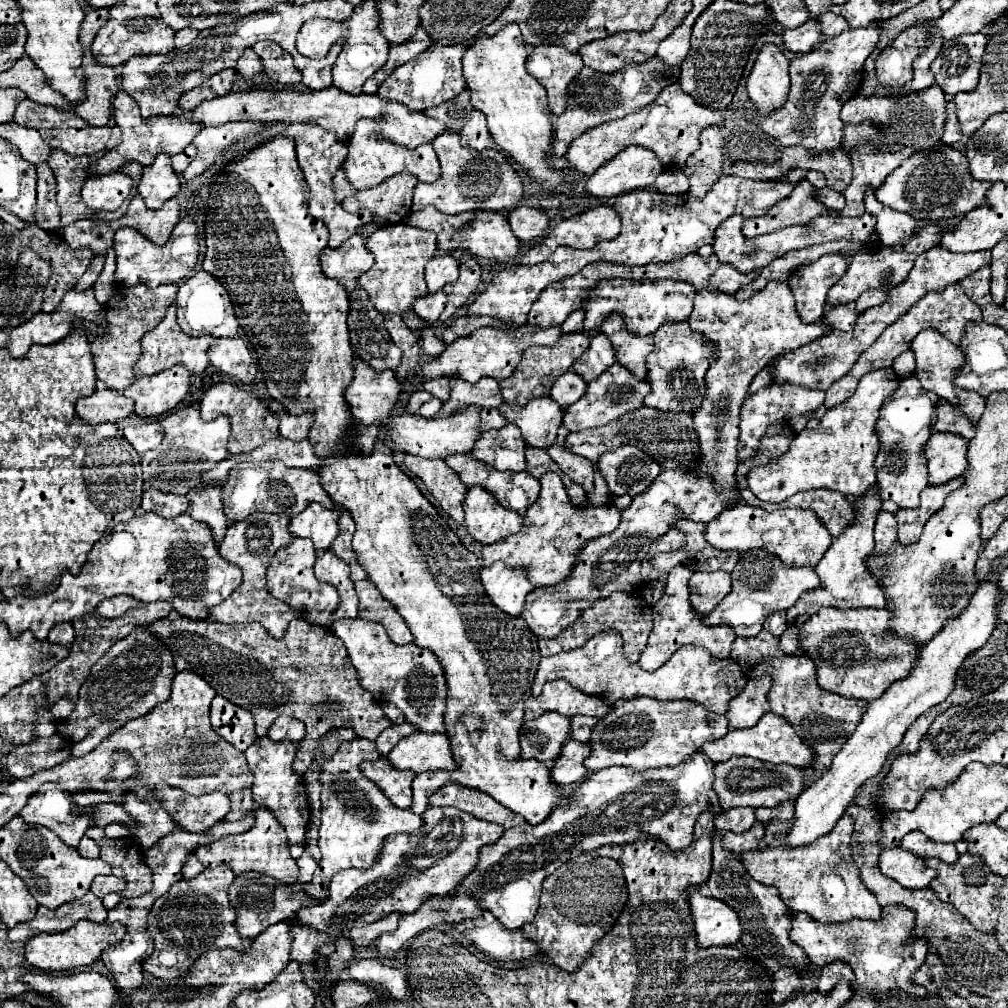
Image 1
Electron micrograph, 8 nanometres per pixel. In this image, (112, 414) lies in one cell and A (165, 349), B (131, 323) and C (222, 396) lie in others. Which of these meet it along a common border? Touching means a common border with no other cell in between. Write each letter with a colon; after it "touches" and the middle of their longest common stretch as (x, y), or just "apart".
A: apart
B: touches (115, 389)
C: apart

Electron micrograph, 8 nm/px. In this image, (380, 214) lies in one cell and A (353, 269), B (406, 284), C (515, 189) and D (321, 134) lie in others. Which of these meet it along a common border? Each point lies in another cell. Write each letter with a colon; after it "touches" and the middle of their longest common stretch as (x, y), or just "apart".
A: apart
B: touches (389, 224)
C: touches (412, 196)
D: touches (358, 211)

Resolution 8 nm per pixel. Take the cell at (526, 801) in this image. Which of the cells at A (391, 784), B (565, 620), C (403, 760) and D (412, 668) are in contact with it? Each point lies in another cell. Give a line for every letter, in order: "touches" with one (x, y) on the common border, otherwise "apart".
A: touches (412, 790)
B: touches (529, 627)
C: touches (452, 757)
D: touches (443, 676)

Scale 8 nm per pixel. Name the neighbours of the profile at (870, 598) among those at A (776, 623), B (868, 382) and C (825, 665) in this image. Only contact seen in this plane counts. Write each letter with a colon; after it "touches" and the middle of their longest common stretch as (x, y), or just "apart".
A: touches (786, 619)
B: touches (867, 491)
C: touches (839, 608)

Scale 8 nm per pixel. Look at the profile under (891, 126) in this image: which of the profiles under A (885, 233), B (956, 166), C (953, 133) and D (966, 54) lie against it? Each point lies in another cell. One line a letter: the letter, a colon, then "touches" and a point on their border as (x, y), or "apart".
A: touches (863, 196)
B: touches (905, 159)
C: touches (944, 122)
D: touches (943, 90)

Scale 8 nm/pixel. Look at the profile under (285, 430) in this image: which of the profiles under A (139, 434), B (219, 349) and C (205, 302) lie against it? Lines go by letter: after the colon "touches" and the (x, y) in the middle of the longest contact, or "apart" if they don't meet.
A: apart
B: apart
C: apart

